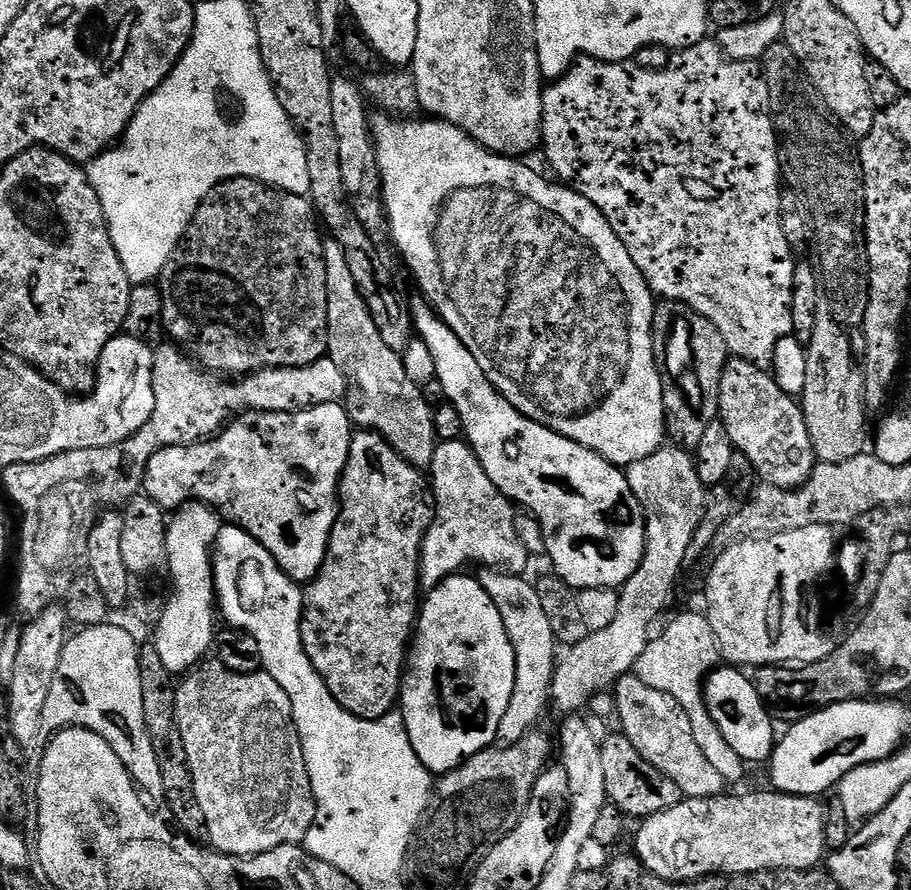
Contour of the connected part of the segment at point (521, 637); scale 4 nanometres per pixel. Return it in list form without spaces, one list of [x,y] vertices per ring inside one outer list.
[[[484,570],[478,576],[480,585],[486,594],[490,594],[494,606],[498,606],[498,614],[502,614],[502,626],[506,626],[506,634],[514,646],[514,694],[510,694],[510,706],[506,706],[506,714],[502,714],[496,735],[501,745],[521,740],[527,732],[539,725],[536,723],[543,718],[544,711],[550,708],[552,679],[558,663],[556,635],[554,630],[550,630],[550,622],[542,611],[535,583],[524,578],[520,574],[499,570]]]

